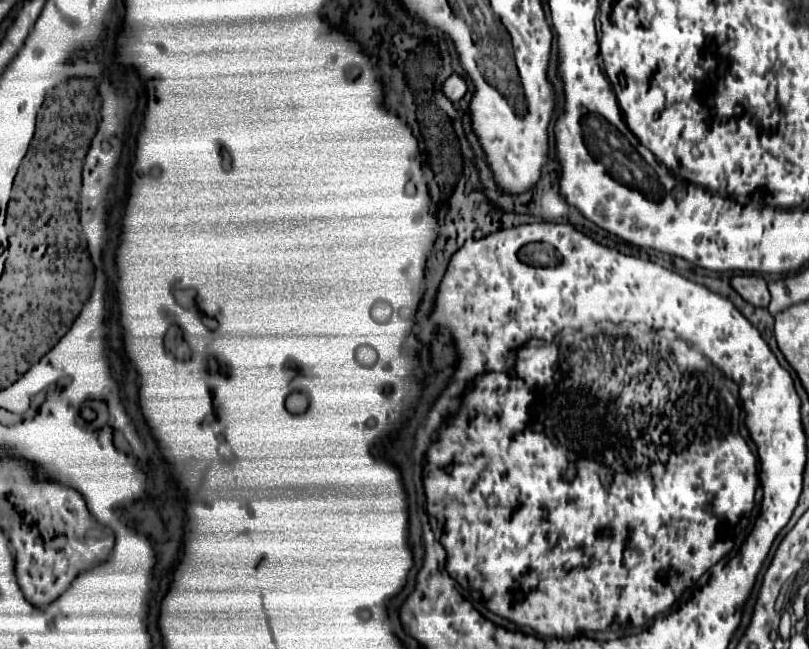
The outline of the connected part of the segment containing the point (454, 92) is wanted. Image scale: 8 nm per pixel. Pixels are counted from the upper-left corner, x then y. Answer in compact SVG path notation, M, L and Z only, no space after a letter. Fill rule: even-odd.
M450 76L444 84L442 84L442 94L448 98L448 100L452 100L452 102L456 102L456 100L460 100L464 94L466 94L466 82L464 82L464 78L460 78L460 76Z

